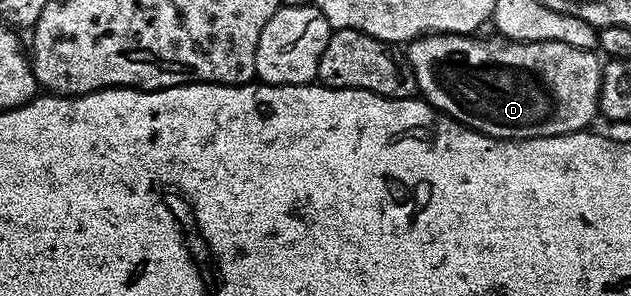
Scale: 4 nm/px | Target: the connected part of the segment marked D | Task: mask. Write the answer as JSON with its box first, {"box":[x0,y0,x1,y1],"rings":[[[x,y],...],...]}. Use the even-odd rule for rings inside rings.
{"box":[405,32,603,140],"rings":[[[433,32],[430,36],[420,36],[410,41],[406,45],[405,55],[417,78],[417,89],[422,99],[467,128],[498,140],[564,136],[590,129],[594,125],[591,123],[595,116],[600,115],[599,91],[603,81],[603,64],[594,51],[565,46],[565,42],[522,44],[516,40],[494,39],[486,40],[483,34],[458,36],[448,32]]]}

